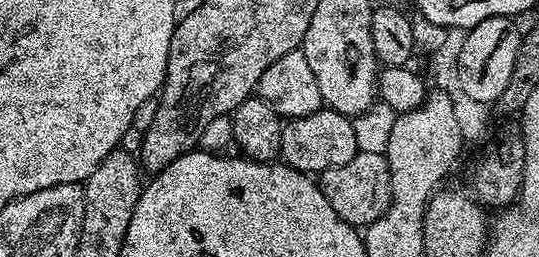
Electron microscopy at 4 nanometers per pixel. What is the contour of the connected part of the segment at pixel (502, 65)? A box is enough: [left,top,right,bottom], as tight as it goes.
[457,18,523,104]

